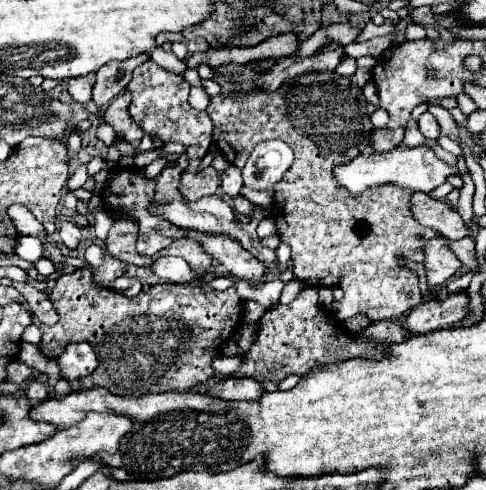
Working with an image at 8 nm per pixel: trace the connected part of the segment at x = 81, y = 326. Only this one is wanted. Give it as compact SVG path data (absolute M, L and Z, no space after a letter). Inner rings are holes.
M89 268L63 274L59 276L49 296L59 314L59 322L53 326L37 324L43 334L39 348L49 358L57 358L63 352L63 348L71 342L85 340L95 348L99 358L99 368L91 376L71 382L73 390L101 386L117 396L145 396L145 394L159 394L159 392L173 392L173 390L191 390L195 384L201 384L215 374L215 370L211 368L211 360L217 356L217 350L221 348L221 344L235 332L243 302L233 286L229 286L223 292L209 292L209 296L205 296L205 292L195 288L195 290L189 290L185 300L183 300L183 290L173 292L175 298L169 298L169 296L171 294L167 290L161 290L159 286L155 286L155 296L153 292L151 294L147 292L147 296L141 292L139 296L129 298L121 292L95 286L91 280Z

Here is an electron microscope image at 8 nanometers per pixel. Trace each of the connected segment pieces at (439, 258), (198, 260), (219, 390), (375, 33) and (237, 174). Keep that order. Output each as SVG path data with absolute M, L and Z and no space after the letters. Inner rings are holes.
M437 236L427 242L425 266L427 266L427 284L429 288L435 288L447 284L461 270L463 264L449 248L449 240Z
M181 238L181 240L175 240L169 248L161 250L159 256L179 256L183 258L191 268L199 270L199 272L207 272L209 266L213 264L213 258L201 248L201 244L193 238Z
M229 376L229 378L223 378L221 382L215 384L215 388L211 390L211 396L225 398L225 400L247 400L247 402L253 402L253 400L259 400L263 392L265 392L263 384L253 380L253 378Z
M373 22L366 24L361 34L357 37L356 42L363 42L375 37L386 35L394 30L395 25L390 22L386 22L382 25L375 25Z
M229 166L223 174L221 174L221 190L231 196L231 198L237 198L239 196L239 190L243 186L243 180L241 180L241 170L235 168L235 166Z

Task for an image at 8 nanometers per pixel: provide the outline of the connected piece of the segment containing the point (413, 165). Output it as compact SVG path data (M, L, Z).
M399 146L391 152L383 152L383 154L375 154L375 156L357 156L353 162L337 166L335 168L335 180L349 190L351 196L359 196L361 192L381 186L381 184L397 184L401 188L411 188L411 190L421 190L421 192L431 192L437 186L441 186L449 176L459 176L459 168L457 166L449 166L447 162L443 162L441 158L435 156L435 152L429 146L415 146L415 148L407 148L407 146Z

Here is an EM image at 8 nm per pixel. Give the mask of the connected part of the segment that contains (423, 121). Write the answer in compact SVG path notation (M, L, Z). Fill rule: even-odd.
M425 112L425 114L419 118L419 130L421 130L421 134L423 134L427 140L437 140L437 138L439 138L439 124L437 124L437 120L435 120L429 112Z

